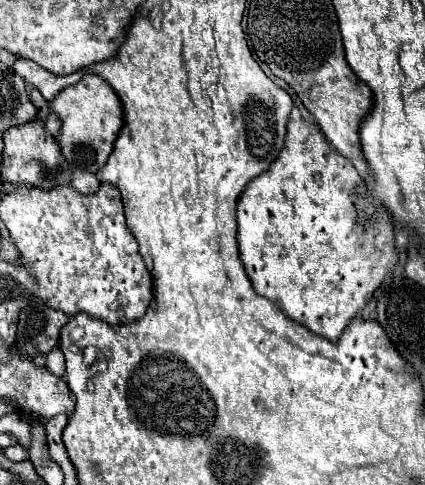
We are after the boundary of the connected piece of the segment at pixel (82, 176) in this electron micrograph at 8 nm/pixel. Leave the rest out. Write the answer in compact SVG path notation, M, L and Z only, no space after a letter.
M76 170L74 172L74 178L72 178L72 186L80 192L80 194L92 194L100 188L100 182L96 178L96 174L88 174L88 172L82 172L82 170Z

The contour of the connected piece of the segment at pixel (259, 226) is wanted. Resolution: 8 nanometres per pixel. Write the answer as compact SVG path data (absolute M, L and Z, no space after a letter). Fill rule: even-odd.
M288 120L286 142L272 166L256 176L238 200L238 246L246 274L254 290L276 302L292 320L304 324L314 334L336 342L346 324L360 316L372 292L380 286L398 260L394 246L392 218L382 206L376 206L368 224L362 226L356 214L356 188L364 188L362 176L352 162L338 154L316 124L306 120Z

